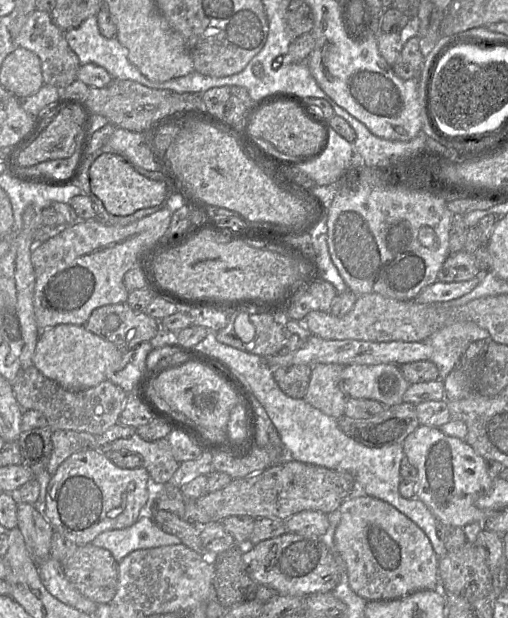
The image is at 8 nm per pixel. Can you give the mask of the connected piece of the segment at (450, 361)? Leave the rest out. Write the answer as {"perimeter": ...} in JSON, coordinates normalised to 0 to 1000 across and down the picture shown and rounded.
{"perimeter":[[[900,519],[886,526],[874,528],[852,539],[843,549],[825,553],[843,553],[852,561],[852,573],[846,579],[846,584],[850,584],[862,595],[862,615],[872,617],[904,587],[907,578],[929,553],[959,549],[967,549],[961,536],[945,531],[933,521]]]}

